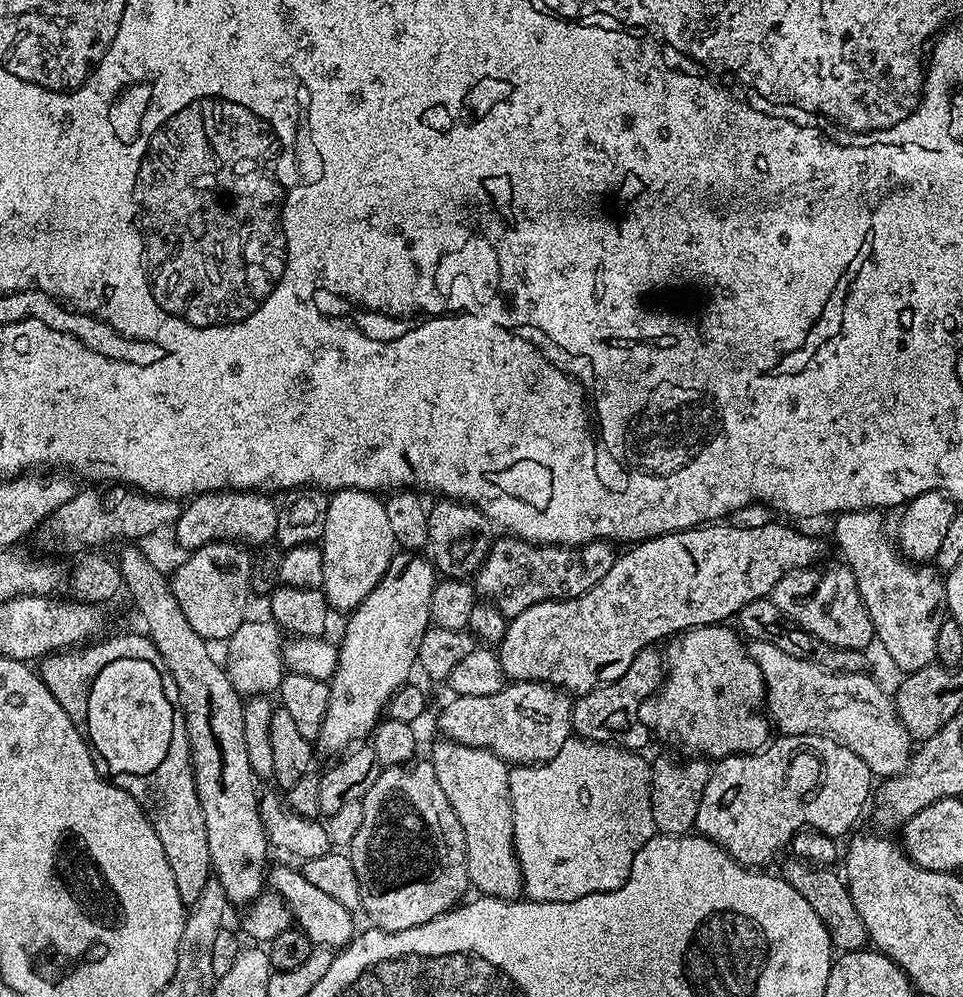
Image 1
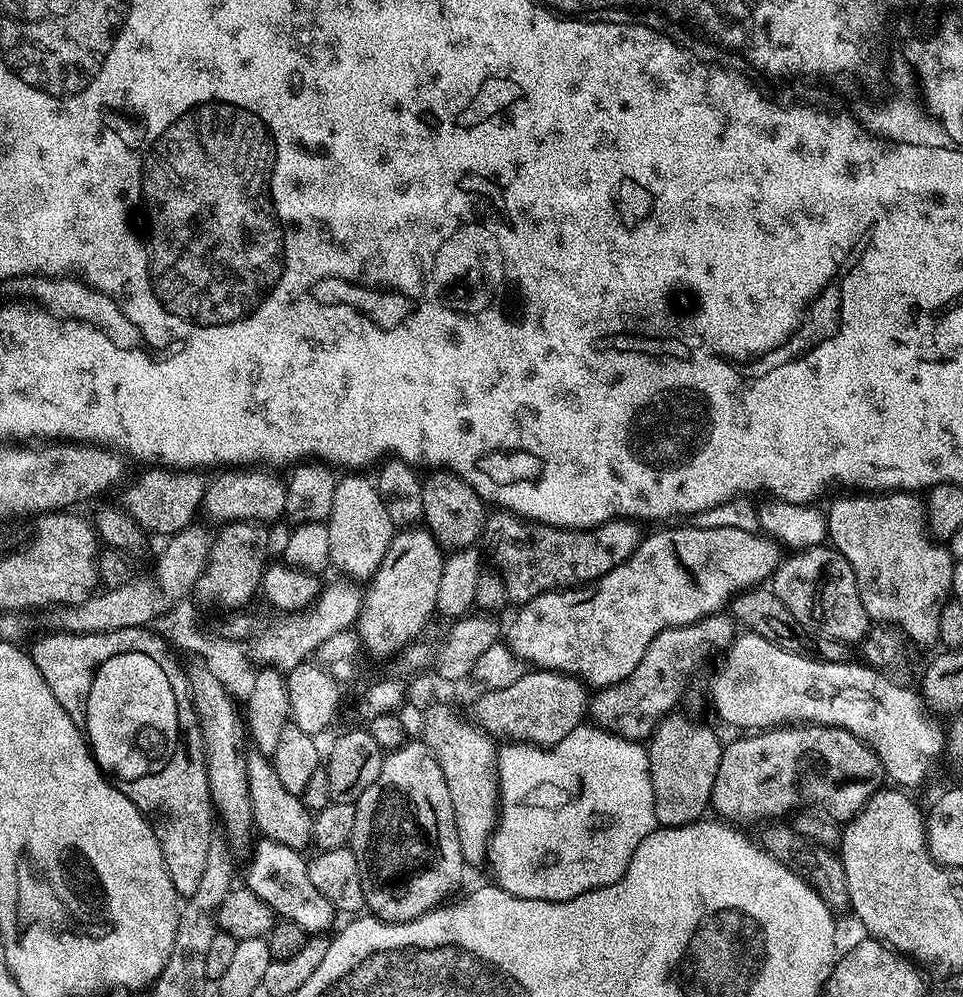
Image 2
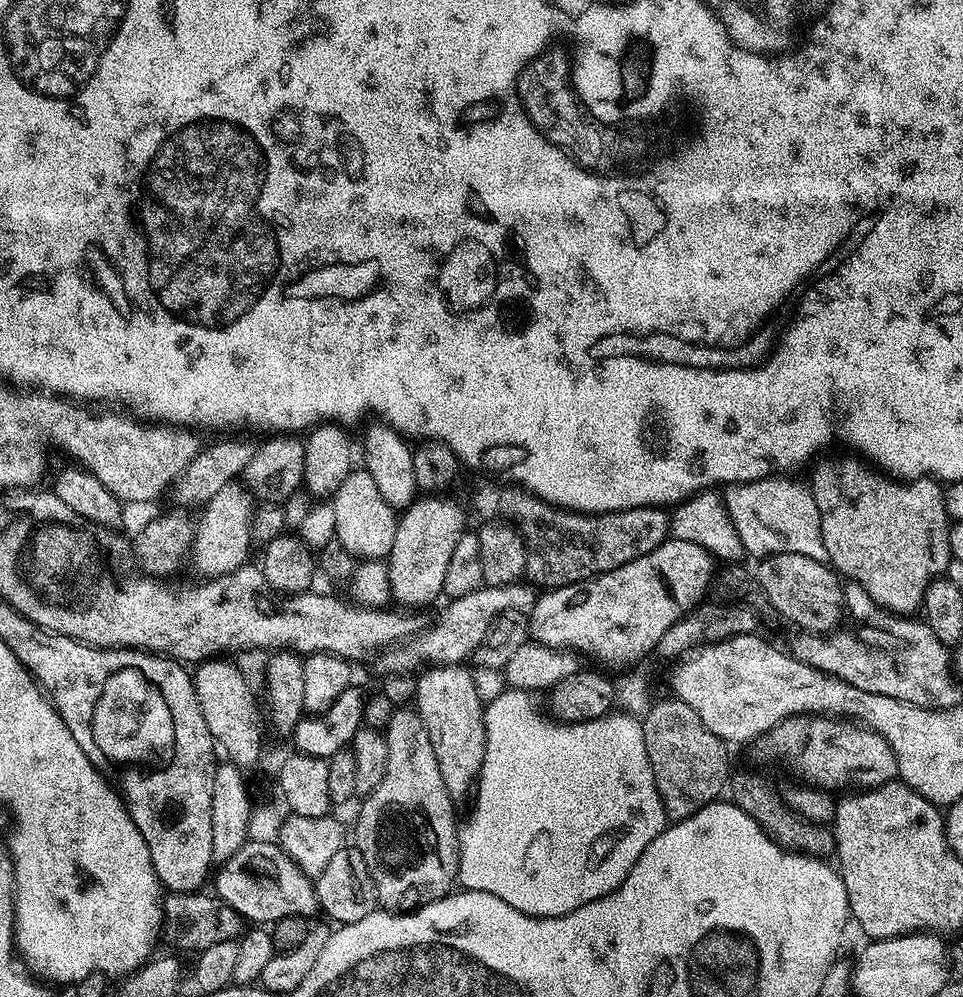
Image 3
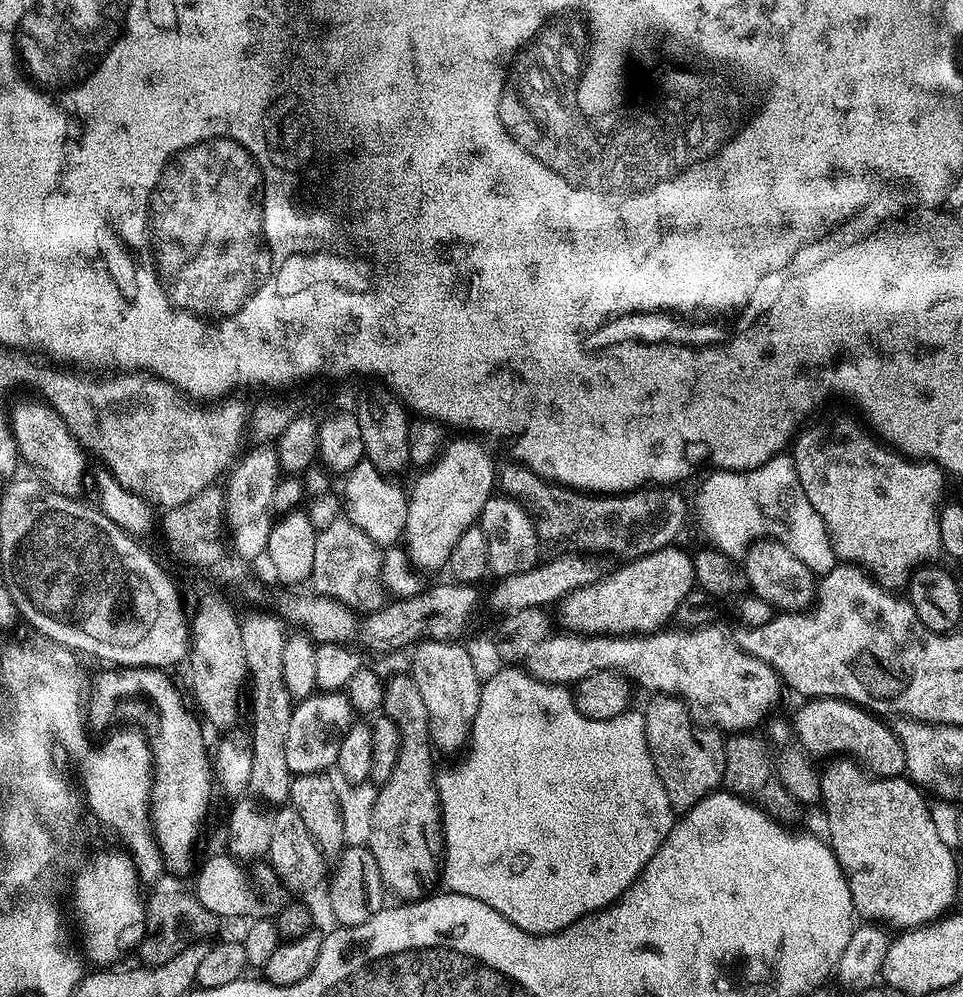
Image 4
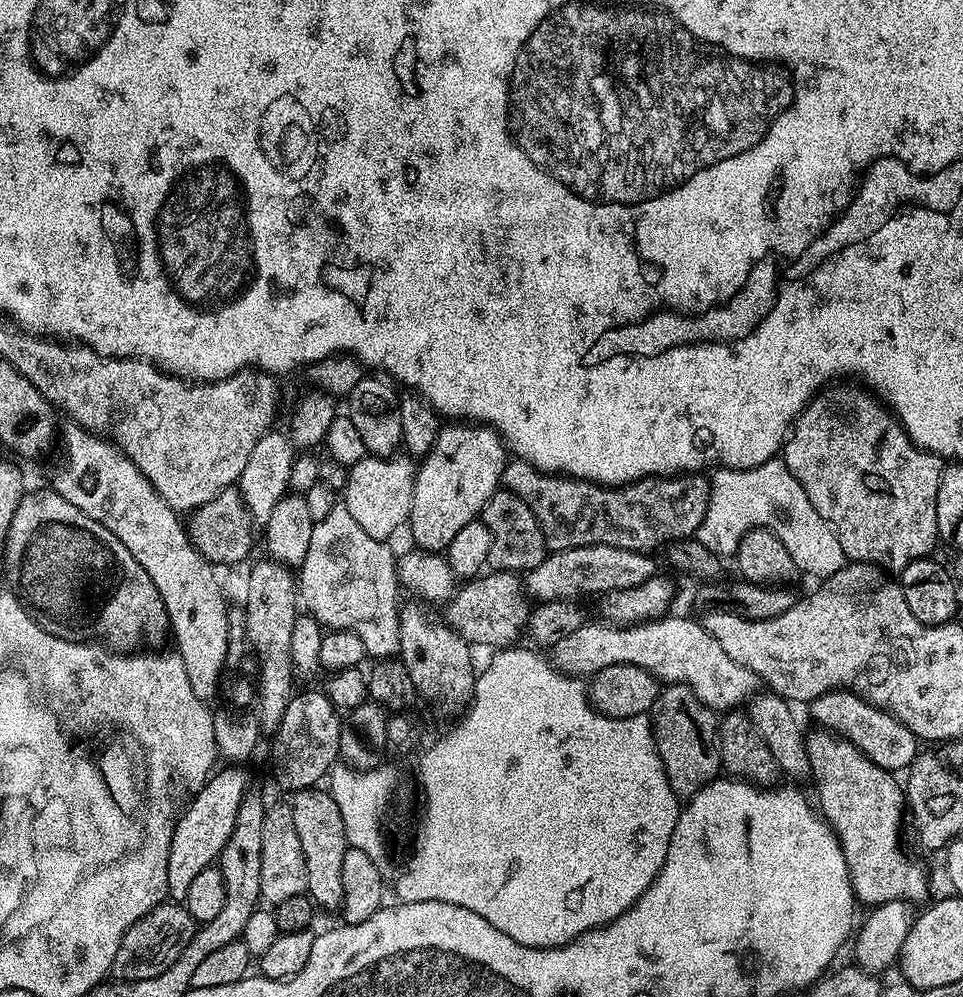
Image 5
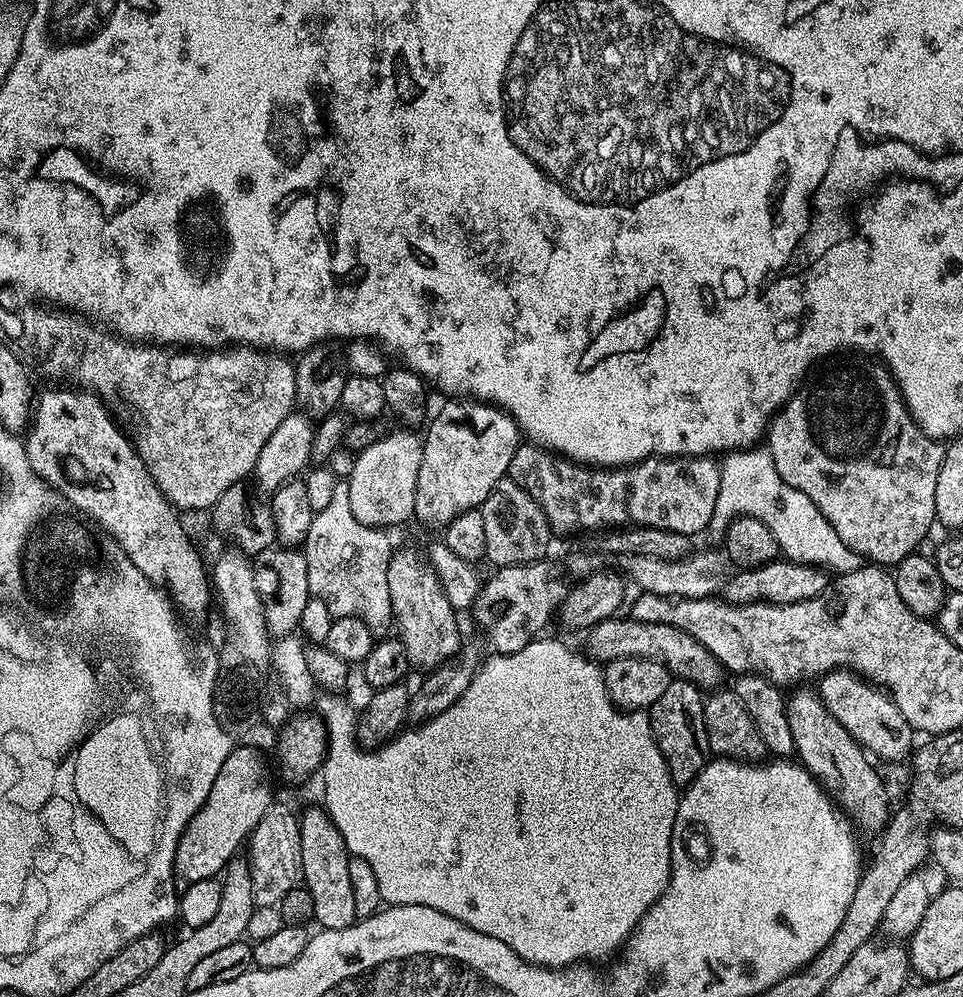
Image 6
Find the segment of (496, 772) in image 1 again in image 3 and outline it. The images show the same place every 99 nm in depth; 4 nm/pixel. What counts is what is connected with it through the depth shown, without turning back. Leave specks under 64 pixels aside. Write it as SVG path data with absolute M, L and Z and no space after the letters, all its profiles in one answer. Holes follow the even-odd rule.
M447 664L421 671L416 680L414 699L414 711L420 715L430 734L430 746L434 746L434 758L438 758L442 782L446 782L446 790L456 802L473 795L486 754L486 704L483 699L480 701L476 680L466 669L459 664Z

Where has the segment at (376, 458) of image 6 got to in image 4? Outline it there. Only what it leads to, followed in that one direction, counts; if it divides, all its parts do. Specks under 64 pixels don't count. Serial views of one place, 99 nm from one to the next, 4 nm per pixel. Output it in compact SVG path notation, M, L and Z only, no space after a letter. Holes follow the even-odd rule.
M363 458L343 477L342 508L346 518L358 530L374 541L381 549L390 548L401 543L406 514L408 513L408 496L384 473Z

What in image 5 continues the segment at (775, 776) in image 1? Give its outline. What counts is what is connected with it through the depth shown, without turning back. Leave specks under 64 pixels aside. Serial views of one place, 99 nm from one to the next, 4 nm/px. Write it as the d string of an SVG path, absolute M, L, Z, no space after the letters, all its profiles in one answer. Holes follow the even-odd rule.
M847 690L827 692L811 700L807 708L819 727L826 728L851 742L866 758L873 760L886 772L903 773L916 761L918 737L898 718L894 718L883 708L876 708L869 700L862 699L855 692Z

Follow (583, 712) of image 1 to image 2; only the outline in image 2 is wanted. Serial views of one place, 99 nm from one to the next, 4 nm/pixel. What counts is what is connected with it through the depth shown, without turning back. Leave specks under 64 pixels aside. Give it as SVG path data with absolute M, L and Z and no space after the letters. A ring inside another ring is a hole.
M724 610L704 616L692 624L662 630L662 634L658 634L658 638L646 646L642 662L638 662L636 669L625 680L601 688L591 697L591 723L627 740L647 741L660 719L679 705L676 703L683 698L700 663L727 652L737 635L736 621Z

